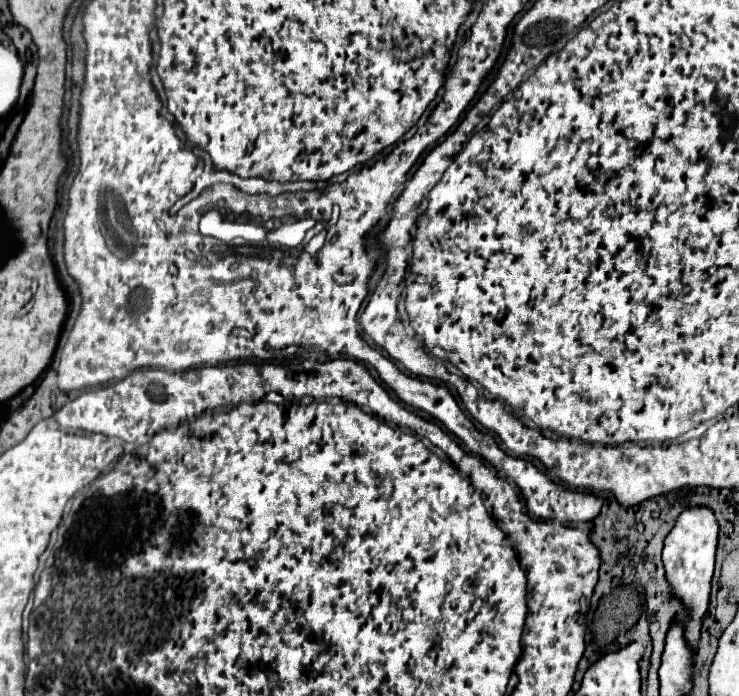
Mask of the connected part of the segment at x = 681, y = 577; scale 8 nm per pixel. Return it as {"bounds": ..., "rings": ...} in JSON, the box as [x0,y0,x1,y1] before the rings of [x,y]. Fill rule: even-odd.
{"bounds":[663,506,719,650],"rings":[[[693,506],[679,514],[673,530],[665,538],[663,546],[663,564],[667,572],[667,580],[671,590],[685,602],[689,608],[689,622],[685,624],[685,638],[691,648],[697,650],[697,640],[701,636],[701,618],[709,606],[709,592],[711,592],[711,576],[715,564],[715,548],[717,548],[717,532],[719,524],[713,516],[713,510],[707,506]]]}

